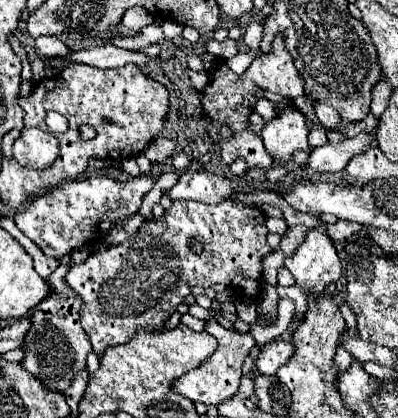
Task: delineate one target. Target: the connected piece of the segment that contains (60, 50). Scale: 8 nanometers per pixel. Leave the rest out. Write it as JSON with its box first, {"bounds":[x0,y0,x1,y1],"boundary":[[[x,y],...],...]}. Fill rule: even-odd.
{"bounds":[35,36,67,58],"boundary":[[[39,36],[39,38],[35,38],[35,48],[41,56],[47,56],[47,58],[61,56],[67,50],[67,46],[57,36]]]}

